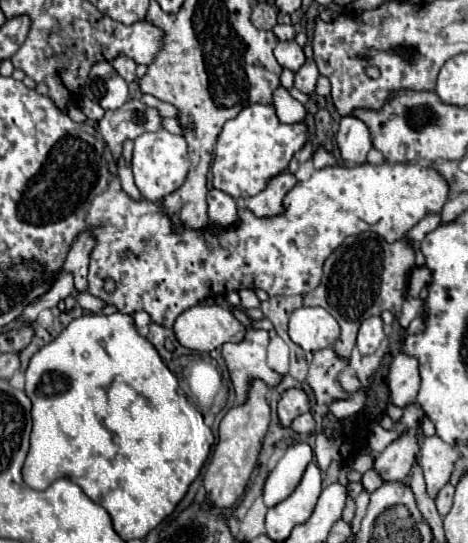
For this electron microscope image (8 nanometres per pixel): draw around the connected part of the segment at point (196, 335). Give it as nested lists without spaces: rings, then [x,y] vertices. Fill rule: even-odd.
[[[195,305],[183,311],[173,331],[183,347],[195,351],[213,351],[227,341],[245,337],[245,327],[221,305]]]

